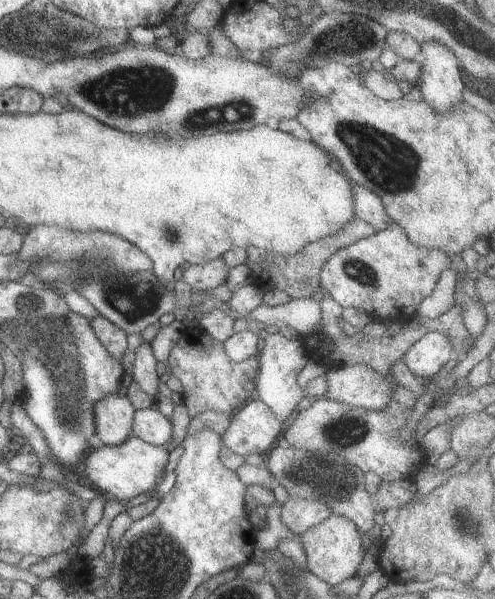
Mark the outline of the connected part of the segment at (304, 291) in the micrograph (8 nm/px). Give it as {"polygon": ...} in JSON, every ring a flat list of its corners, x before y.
{"polygon":[[353,218,341,232,335,235,330,235,326,238,321,238,319,241,307,244,300,252,292,256,282,256,273,252,259,250,255,246,250,246,246,264,251,268,255,284,264,293,270,291,285,292,291,300,301,298,313,299,313,293,319,291,320,288,320,273,322,267,327,263,335,251,344,248,345,246,355,243,357,240,373,235,376,229,364,222,361,218]]}

